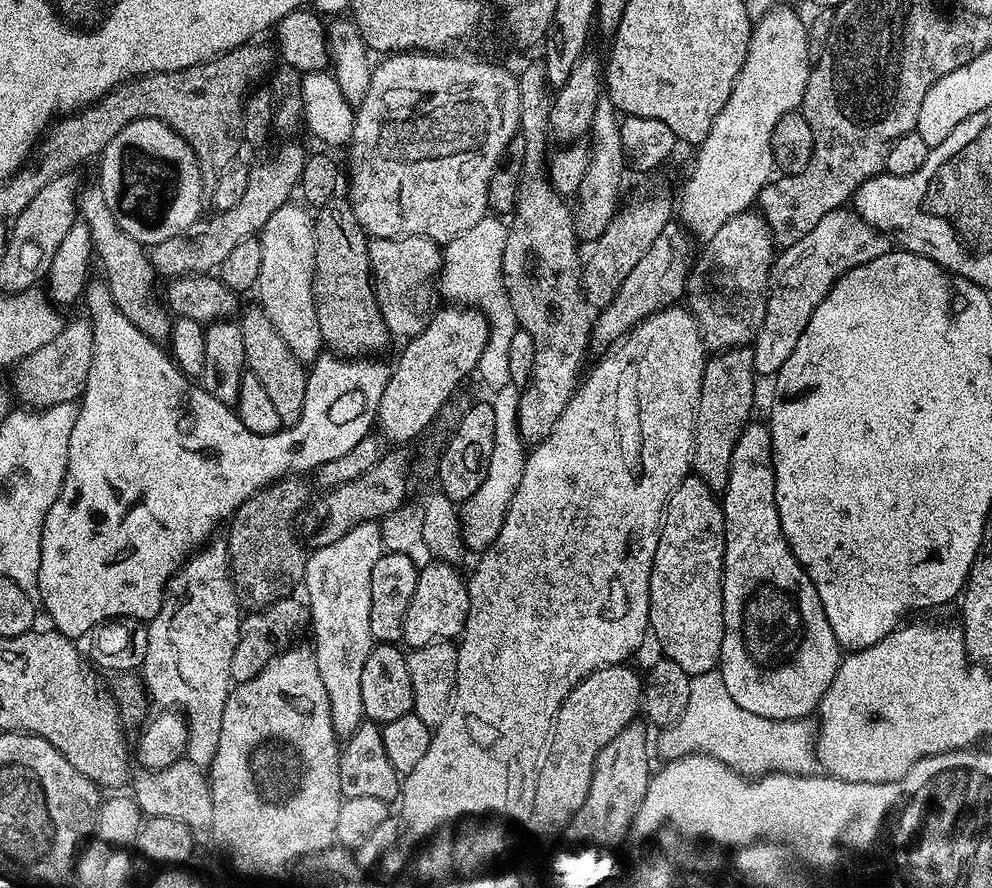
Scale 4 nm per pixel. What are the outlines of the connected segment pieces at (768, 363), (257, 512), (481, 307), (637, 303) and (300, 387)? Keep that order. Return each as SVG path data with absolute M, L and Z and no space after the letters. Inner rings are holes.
M837 210L826 214L826 218L822 218L822 222L818 222L818 226L814 226L814 230L810 230L810 234L806 234L806 238L787 245L781 251L784 253L781 256L779 253L775 257L772 273L768 275L766 318L762 318L762 326L751 345L754 350L754 366L757 377L772 378L775 377L778 370L782 370L782 365L786 363L786 358L790 358L794 346L798 346L798 338L802 338L802 330L806 330L806 322L810 322L810 314L814 314L818 302L822 302L822 298L826 298L826 294L830 294L830 290L838 282L838 278L842 278L842 274L854 270L854 266L862 266L882 254L886 254L890 250L888 239L889 237L885 233L877 232L865 220L860 219L855 211Z
M297 474L259 488L254 495L246 498L246 502L242 502L227 525L226 543L232 556L232 581L236 597L245 609L270 606L293 595L304 583L308 556L304 552L305 545L302 540L300 545L292 529L296 524L296 515L308 500L308 484L304 480L307 479Z
M486 214L466 232L454 240L449 240L443 249L443 266L438 285L445 299L452 299L456 304L475 308L487 320L488 338L486 349L479 358L477 377L480 376L487 391L493 392L511 383L510 378L510 345L514 334L519 331L509 294L506 293L502 259L505 254L507 223L499 217Z
M679 222L668 223L662 234L654 238L650 250L646 250L646 254L642 254L642 259L635 264L634 270L626 274L626 282L622 282L618 294L614 294L614 302L595 313L591 338L595 347L597 344L600 350L604 350L615 345L632 329L637 328L647 316L653 316L655 312L675 305L679 301L676 299L685 295L688 274L694 263L694 252L692 254L688 240L690 241L690 233Z
M245 307L238 320L242 330L242 343L246 346L246 368L256 375L258 382L262 382L266 395L276 407L281 425L291 426L302 418L302 410L306 406L308 368L305 361L298 359L294 350L286 346L285 339L282 334L278 334L274 322L270 322L263 307L255 307Z

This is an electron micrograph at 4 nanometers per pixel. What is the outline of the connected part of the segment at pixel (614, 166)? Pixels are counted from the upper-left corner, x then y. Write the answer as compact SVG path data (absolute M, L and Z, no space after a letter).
M601 98L598 110L594 110L594 122L590 133L590 151L588 153L588 169L584 181L580 184L578 199L574 204L576 235L581 241L595 242L604 233L606 226L616 217L620 200L620 183L624 180L626 165L622 150L622 134L620 133L621 117L611 100Z

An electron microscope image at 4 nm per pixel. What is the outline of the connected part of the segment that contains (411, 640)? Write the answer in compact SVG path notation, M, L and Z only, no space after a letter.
M433 562L417 571L414 598L410 598L400 631L403 643L408 643L409 649L421 648L435 640L455 641L464 631L468 617L468 586L465 577L460 577L460 570L451 564Z

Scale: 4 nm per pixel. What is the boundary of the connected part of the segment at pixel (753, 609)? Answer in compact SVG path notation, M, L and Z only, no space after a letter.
M749 422L738 434L738 442L734 446L734 454L730 462L730 474L722 493L724 509L724 637L720 651L718 671L722 682L726 682L726 690L730 690L730 698L742 706L742 710L750 710L750 714L762 714L762 718L775 720L803 720L811 717L819 709L822 694L834 682L834 674L842 659L842 649L838 638L834 638L834 630L830 626L830 618L826 618L826 610L822 610L822 598L818 598L818 590L814 582L806 574L806 570L794 558L786 538L782 534L782 526L778 518L776 505L776 475L774 474L774 458L772 457L772 430L767 423Z

